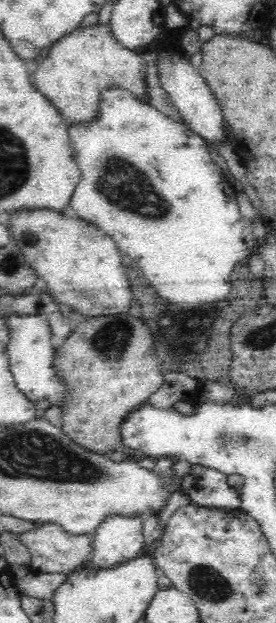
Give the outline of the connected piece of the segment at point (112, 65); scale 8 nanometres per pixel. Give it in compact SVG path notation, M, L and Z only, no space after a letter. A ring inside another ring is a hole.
M96 23L79 27L56 40L34 73L34 86L69 123L94 120L102 90L117 86L133 92L140 100L148 98L146 63L140 51L122 46L111 26Z

